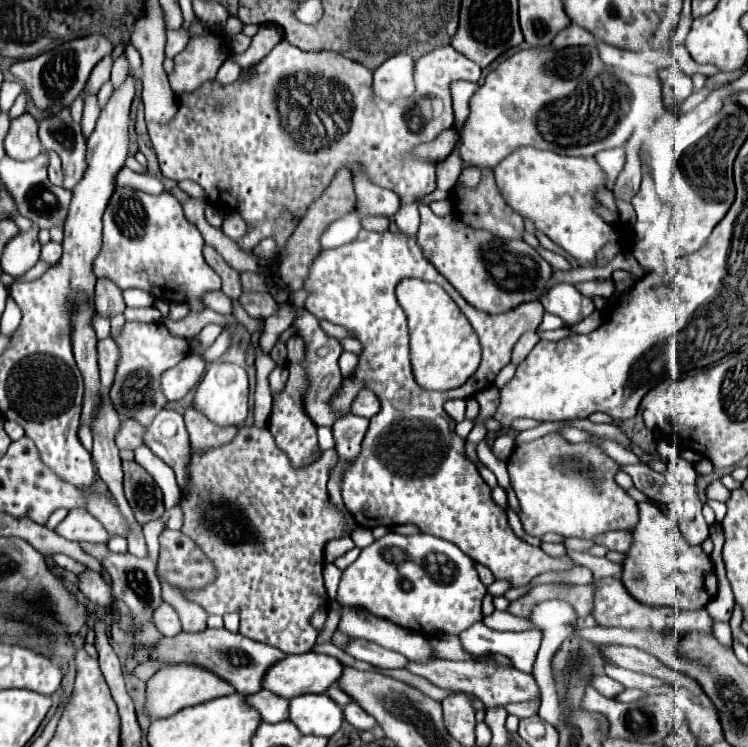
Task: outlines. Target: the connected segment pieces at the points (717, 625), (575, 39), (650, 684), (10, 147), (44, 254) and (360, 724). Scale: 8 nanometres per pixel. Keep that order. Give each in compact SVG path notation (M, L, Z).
M713 620L713 634L719 638L719 642L727 642L727 644L731 644L731 628L729 628L729 624L723 624L723 622L719 622L719 620Z
M569 24L565 30L561 30L561 34L557 34L557 38L553 38L551 48L567 48L567 46L585 46L585 44L593 44L595 38L581 26Z
M607 664L605 666L605 674L611 676L613 680L621 682L625 688L649 690L649 688L655 688L655 686L661 686L663 684L661 680L657 680L653 676L645 676L645 674L639 674L639 672L627 670L627 668L619 668L619 666L613 666L613 664Z
M23 114L11 120L11 128L5 138L5 152L15 160L35 158L43 146L37 136L37 120L31 114Z
M49 242L49 244L45 244L45 246L41 248L41 260L43 260L43 262L47 262L49 266L53 266L53 264L57 264L57 262L59 262L61 252L63 252L61 244Z
M345 704L343 706L343 714L345 714L345 720L349 722L349 724L353 724L357 730L371 730L377 722L363 710L363 708L359 708L357 704Z

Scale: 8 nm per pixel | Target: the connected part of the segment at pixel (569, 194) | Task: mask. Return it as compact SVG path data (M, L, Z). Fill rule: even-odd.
M521 146L513 150L513 154L509 154L505 160L501 160L493 168L493 172L503 200L515 212L519 212L523 218L529 218L539 232L543 232L555 244L571 252L571 256L575 256L579 262L587 264L595 260L597 252L607 242L619 240L619 232L597 214L595 206L599 206L599 200L595 198L595 192L603 190L605 182L607 188L611 190L623 166L625 166L623 148L605 150L597 154L595 160L595 158L559 156L555 152L537 150L533 146Z

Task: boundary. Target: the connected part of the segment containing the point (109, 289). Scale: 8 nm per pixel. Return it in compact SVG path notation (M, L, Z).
M97 278L95 286L95 308L101 316L113 316L125 310L123 292L111 278Z

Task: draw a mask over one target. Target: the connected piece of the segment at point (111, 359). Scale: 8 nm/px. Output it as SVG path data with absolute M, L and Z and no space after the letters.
M103 338L97 342L97 362L101 372L101 386L103 390L109 390L115 378L115 368L119 360L119 348L111 338Z

